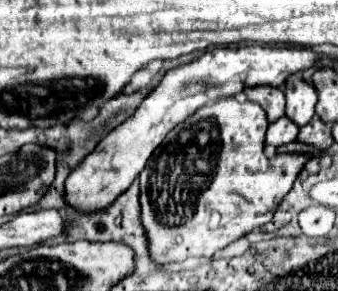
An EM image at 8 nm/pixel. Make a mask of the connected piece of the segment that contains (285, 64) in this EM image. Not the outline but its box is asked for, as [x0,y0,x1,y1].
[66,46,318,212]

